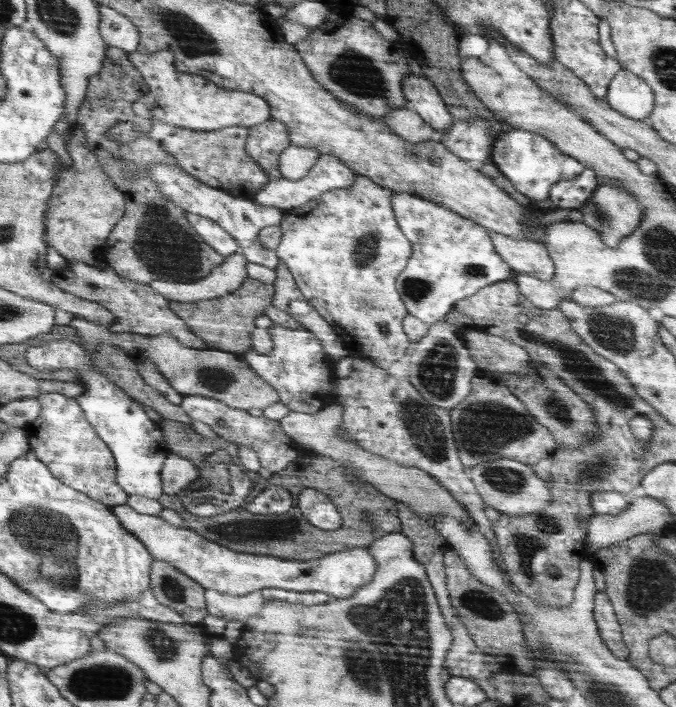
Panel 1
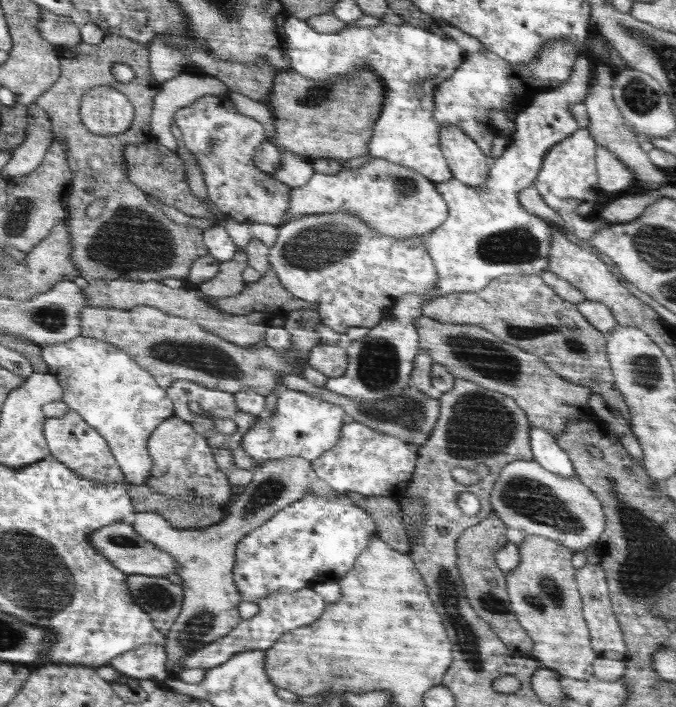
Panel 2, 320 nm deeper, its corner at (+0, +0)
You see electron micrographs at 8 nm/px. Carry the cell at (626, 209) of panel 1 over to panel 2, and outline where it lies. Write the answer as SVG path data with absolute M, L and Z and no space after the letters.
M597 146L595 167L600 188L611 197L627 194L636 182L632 170L606 147Z

